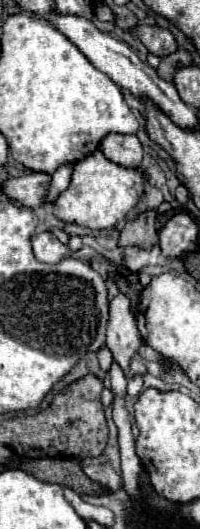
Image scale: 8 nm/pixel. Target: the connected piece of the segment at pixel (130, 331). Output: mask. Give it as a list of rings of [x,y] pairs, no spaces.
[[[118,294],[110,300],[110,320],[106,330],[106,344],[114,354],[114,360],[128,370],[130,358],[142,344],[134,312],[130,310],[130,300],[126,294]]]

